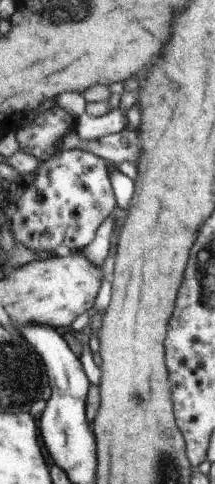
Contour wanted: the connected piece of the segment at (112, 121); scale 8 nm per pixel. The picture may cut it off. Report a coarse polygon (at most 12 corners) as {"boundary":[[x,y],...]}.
{"boundary":[[121,107],[102,116],[84,112],[73,130],[99,140],[127,128]]}

